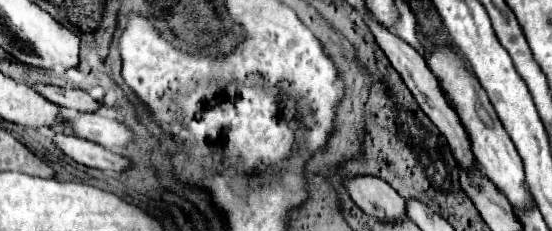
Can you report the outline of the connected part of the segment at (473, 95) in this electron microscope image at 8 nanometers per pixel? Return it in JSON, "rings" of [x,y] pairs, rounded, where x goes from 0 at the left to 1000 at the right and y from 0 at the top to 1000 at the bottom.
{"rings":[[[768,147],[768,182],[772,182],[772,208],[779,216],[775,294],[786,312],[786,329],[801,338],[801,355],[808,355],[808,372],[815,372],[815,407],[822,407],[822,442],[830,442],[826,494],[837,502],[837,537],[844,545],[844,571],[851,580],[851,606],[859,615],[859,675],[862,675],[862,701],[870,710],[866,719],[870,745],[920,857],[920,874],[931,900],[960,909],[967,883],[967,857],[960,840],[960,814],[953,805],[946,684],[942,684],[928,597],[917,580],[909,528],[902,519],[877,381],[870,372],[870,355],[859,329],[844,320],[841,260],[822,216],[786,216],[786,199],[779,199],[779,173],[772,165],[772,147]]]}

